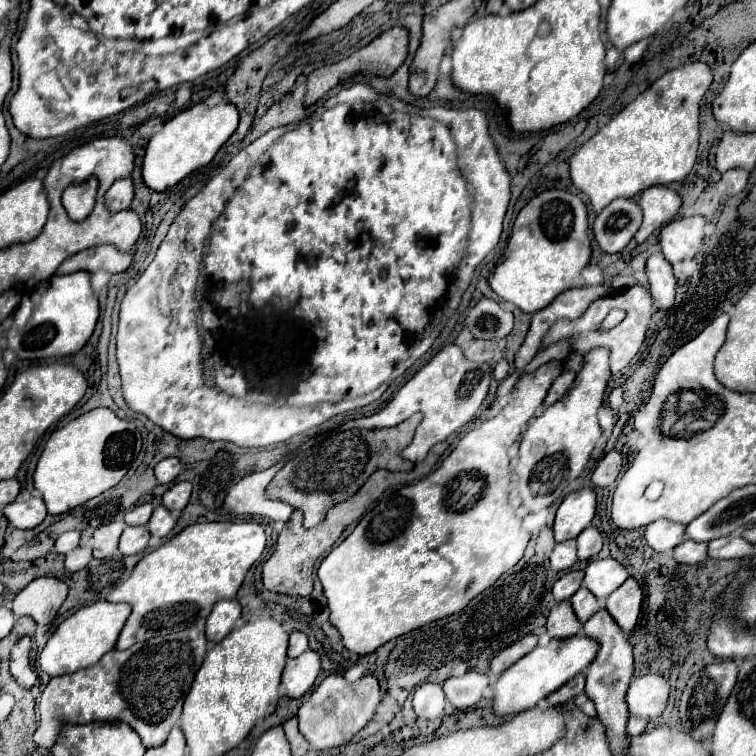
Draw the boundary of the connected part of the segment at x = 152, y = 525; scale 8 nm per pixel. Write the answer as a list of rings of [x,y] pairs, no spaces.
[[[156,506],[156,510],[152,512],[152,518],[148,522],[150,534],[158,536],[158,538],[166,538],[174,526],[176,526],[176,514],[166,510],[164,506]]]

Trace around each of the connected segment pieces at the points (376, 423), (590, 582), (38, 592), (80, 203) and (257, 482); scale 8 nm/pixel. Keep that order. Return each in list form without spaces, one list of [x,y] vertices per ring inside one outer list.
[[[448,344],[420,372],[416,372],[380,412],[376,412],[374,416],[350,420],[350,422],[346,422],[346,428],[372,430],[372,428],[396,426],[396,424],[404,422],[408,416],[412,416],[414,412],[422,412],[424,418],[422,418],[420,426],[416,428],[411,444],[402,451],[403,458],[412,460],[416,464],[416,462],[420,462],[420,458],[424,458],[428,454],[428,450],[434,444],[446,440],[452,432],[456,432],[458,428],[462,428],[464,424],[468,424],[474,418],[476,410],[480,408],[480,404],[484,402],[484,398],[488,394],[490,378],[492,378],[492,368],[488,368],[488,364],[472,362],[462,354],[460,346]]]
[[[602,558],[602,560],[594,560],[588,564],[582,584],[598,600],[606,600],[628,576],[630,576],[628,570],[618,560]]]
[[[36,578],[14,598],[14,614],[30,616],[36,624],[48,624],[68,594],[68,586],[58,578]]]
[[[88,178],[86,182],[68,186],[64,190],[62,204],[64,204],[64,208],[72,220],[84,220],[92,212],[96,188],[98,188],[96,178]]]
[[[284,460],[274,464],[268,470],[262,472],[252,472],[244,476],[238,484],[230,488],[230,492],[224,498],[224,506],[232,514],[244,514],[244,516],[264,516],[270,520],[286,522],[290,518],[292,508],[282,502],[272,502],[266,498],[264,490],[274,478],[274,474],[284,466]]]

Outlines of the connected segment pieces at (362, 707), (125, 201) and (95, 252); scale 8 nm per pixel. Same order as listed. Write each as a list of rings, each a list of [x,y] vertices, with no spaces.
[[[332,674],[320,682],[320,686],[304,700],[298,710],[298,724],[302,736],[308,740],[312,750],[336,748],[360,732],[366,722],[374,716],[380,704],[380,688],[374,676],[364,676],[356,682],[346,682],[340,674]]]
[[[130,178],[116,180],[108,190],[106,206],[108,206],[108,210],[126,210],[130,206],[130,202],[132,202],[132,196],[134,196],[132,180]]]
[[[102,244],[102,246],[82,250],[70,258],[66,258],[60,264],[60,270],[56,270],[56,274],[64,276],[64,274],[78,272],[78,270],[84,270],[90,274],[98,272],[98,270],[104,270],[108,274],[120,274],[130,266],[130,262],[132,262],[132,254],[122,254],[114,246]]]

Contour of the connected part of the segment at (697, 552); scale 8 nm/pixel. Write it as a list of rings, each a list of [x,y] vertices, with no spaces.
[[[684,540],[680,546],[672,550],[672,558],[680,564],[700,564],[708,558],[708,544],[706,542],[692,542]]]

